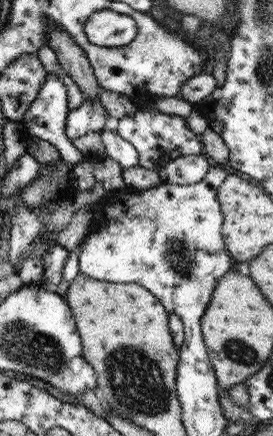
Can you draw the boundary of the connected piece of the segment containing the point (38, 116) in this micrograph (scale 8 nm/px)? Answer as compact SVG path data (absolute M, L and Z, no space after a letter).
M48 73L47 79L42 83L41 91L37 99L31 103L29 110L21 117L24 125L24 132L30 137L35 136L53 144L60 153L61 159L65 162L77 165L85 159L84 155L77 149L67 135L67 121L71 111L69 110L68 89L62 77L51 76Z

